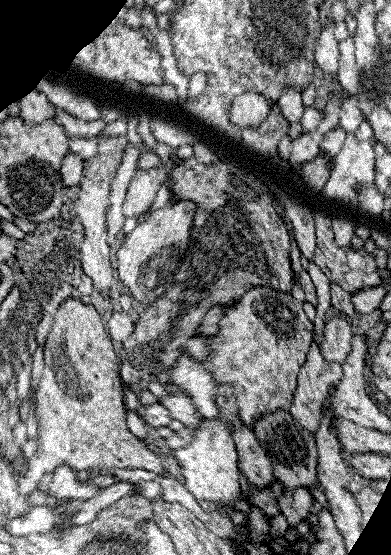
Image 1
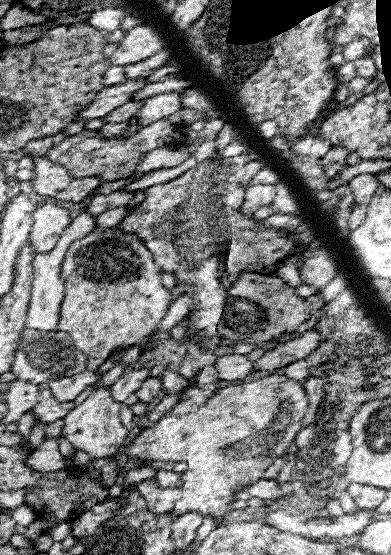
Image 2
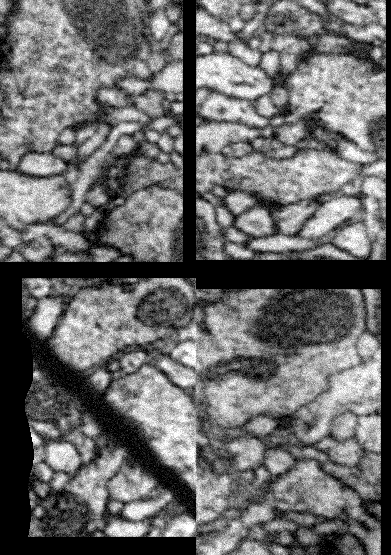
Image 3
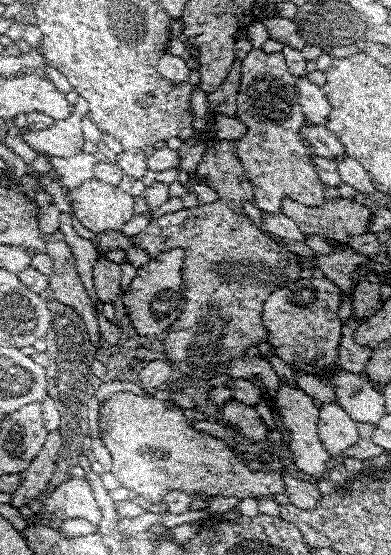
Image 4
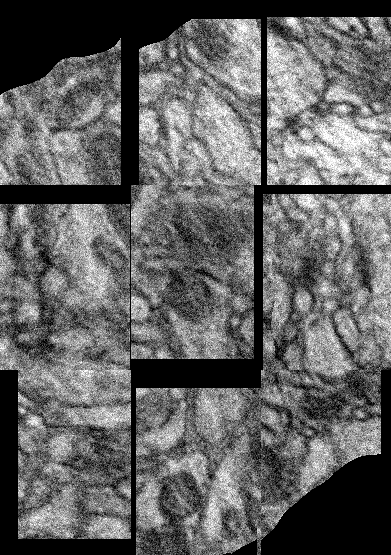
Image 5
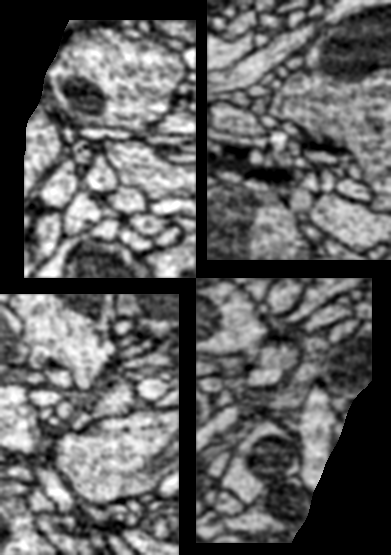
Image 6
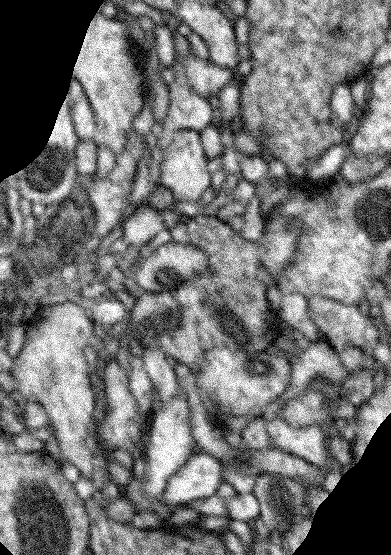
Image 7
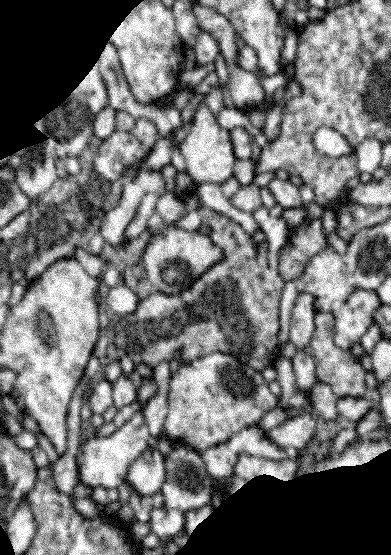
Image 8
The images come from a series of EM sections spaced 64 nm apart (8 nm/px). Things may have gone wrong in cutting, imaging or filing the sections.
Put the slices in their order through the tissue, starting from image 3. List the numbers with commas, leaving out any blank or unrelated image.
3, 5, 6, 2, 1, 8, 4, 7

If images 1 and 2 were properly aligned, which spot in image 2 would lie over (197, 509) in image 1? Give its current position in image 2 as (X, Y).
(86, 464)

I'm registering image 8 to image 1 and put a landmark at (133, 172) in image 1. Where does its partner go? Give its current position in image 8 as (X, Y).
(149, 164)

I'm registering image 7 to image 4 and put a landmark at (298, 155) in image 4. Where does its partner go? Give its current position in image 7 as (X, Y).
(363, 264)

